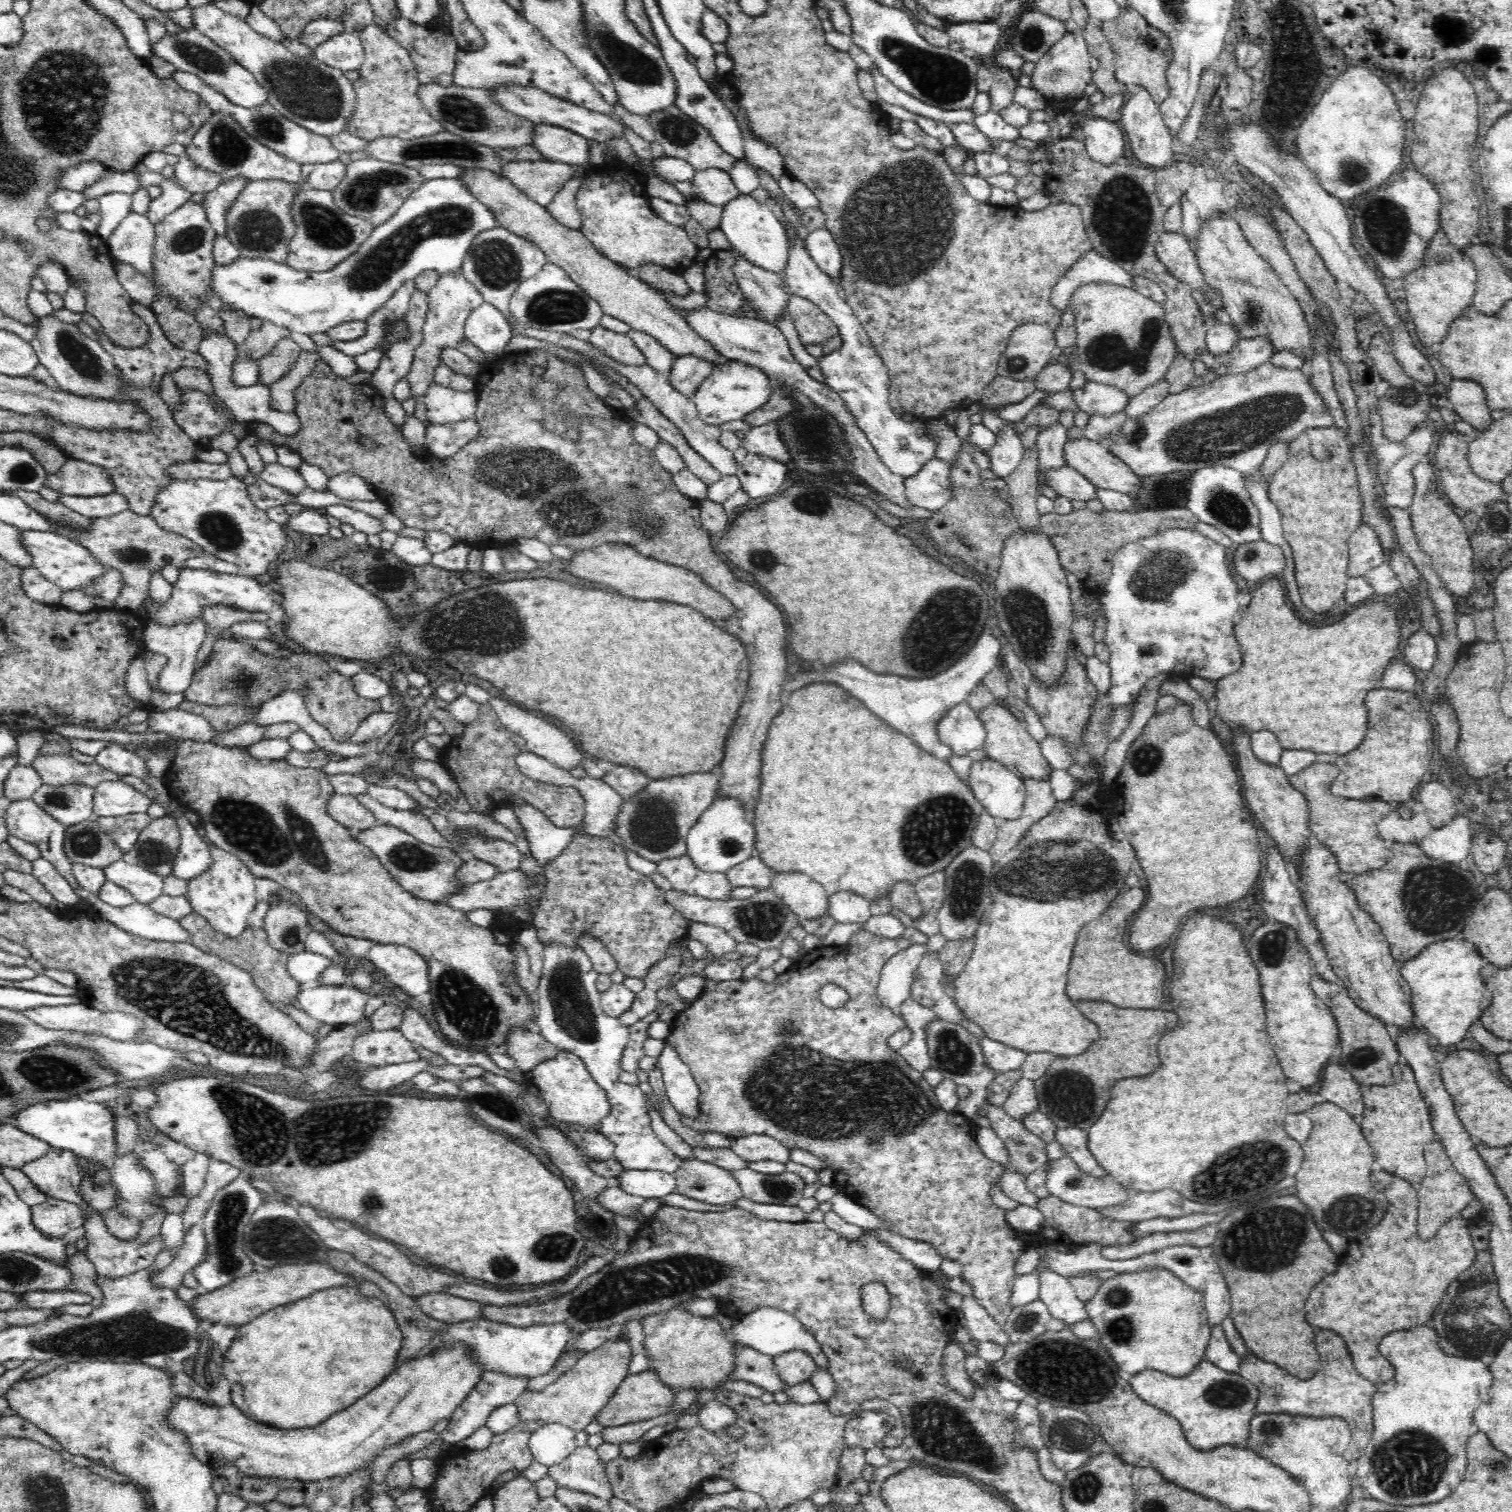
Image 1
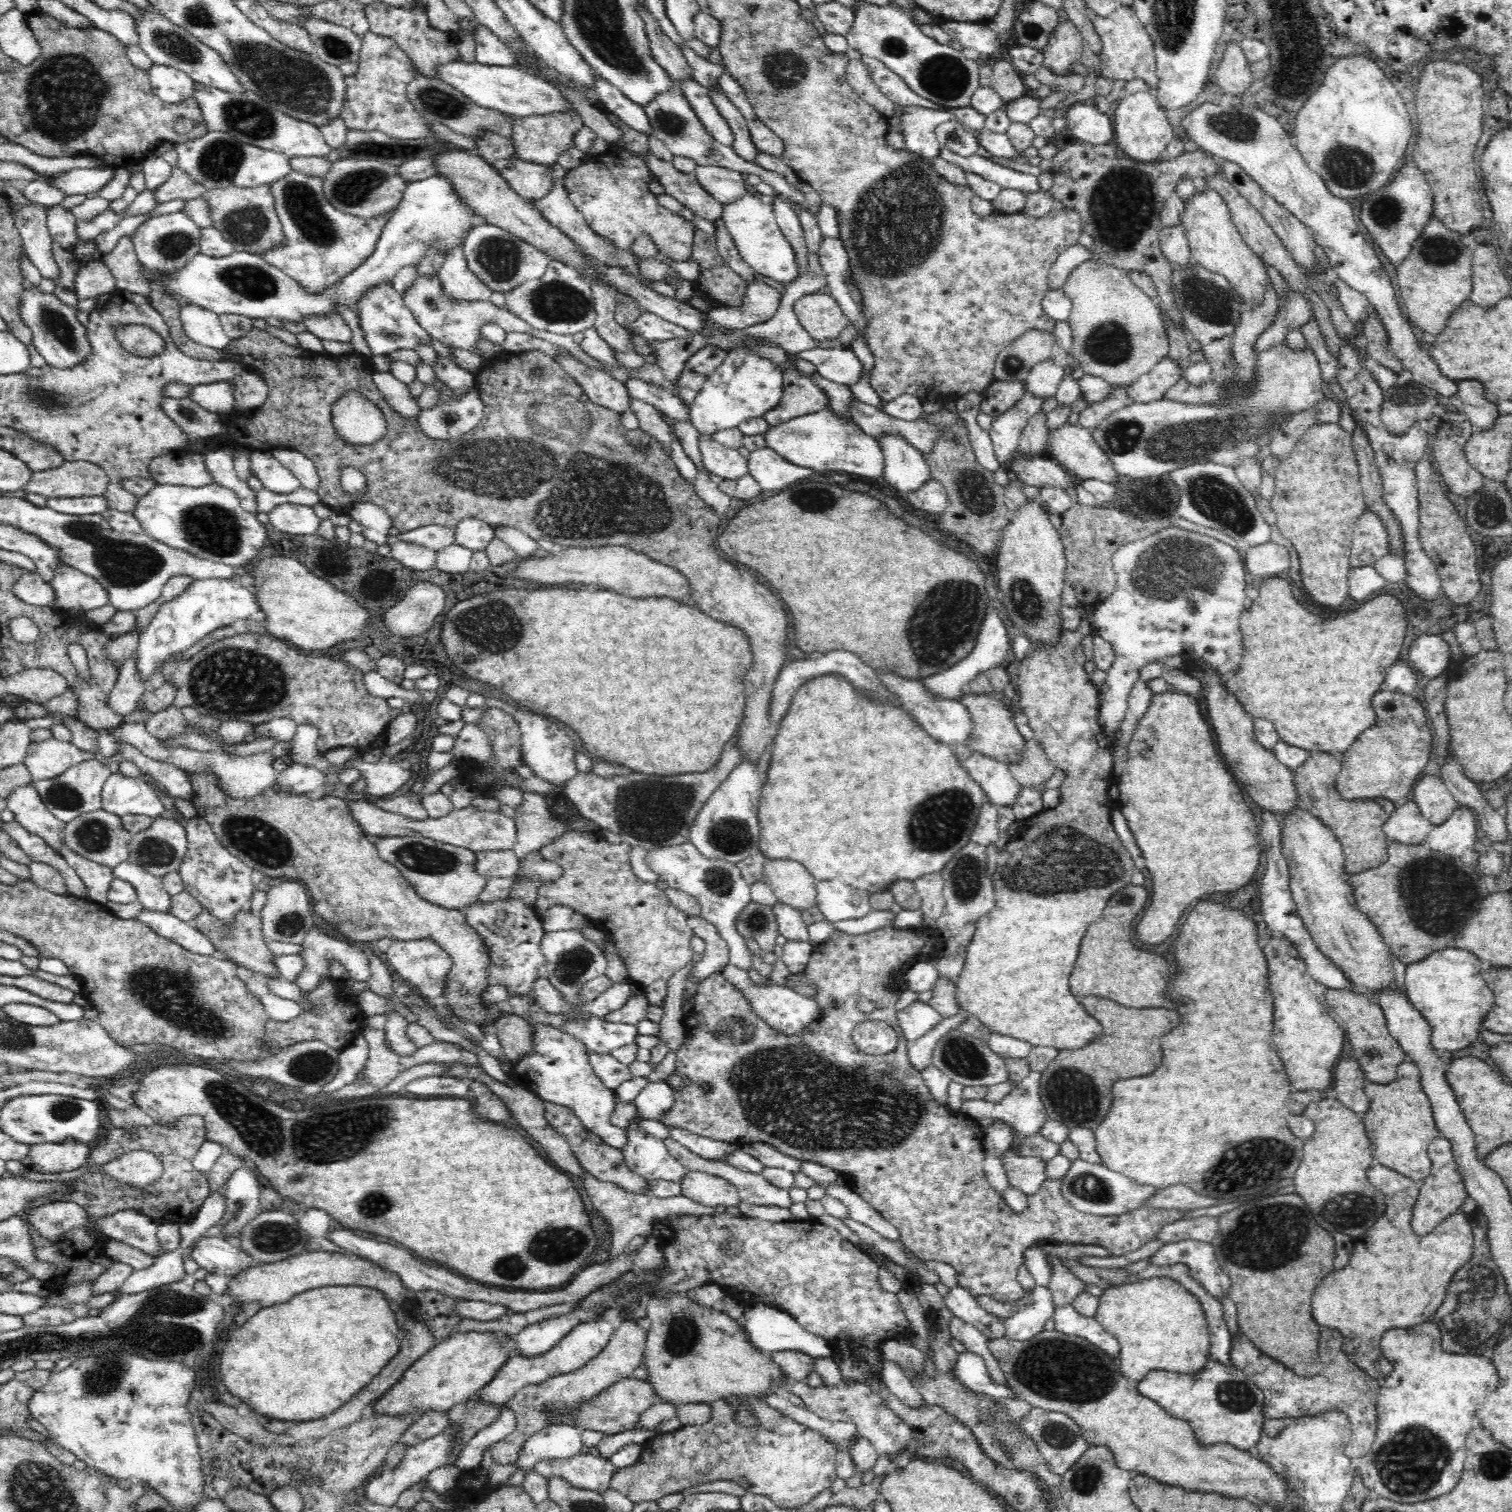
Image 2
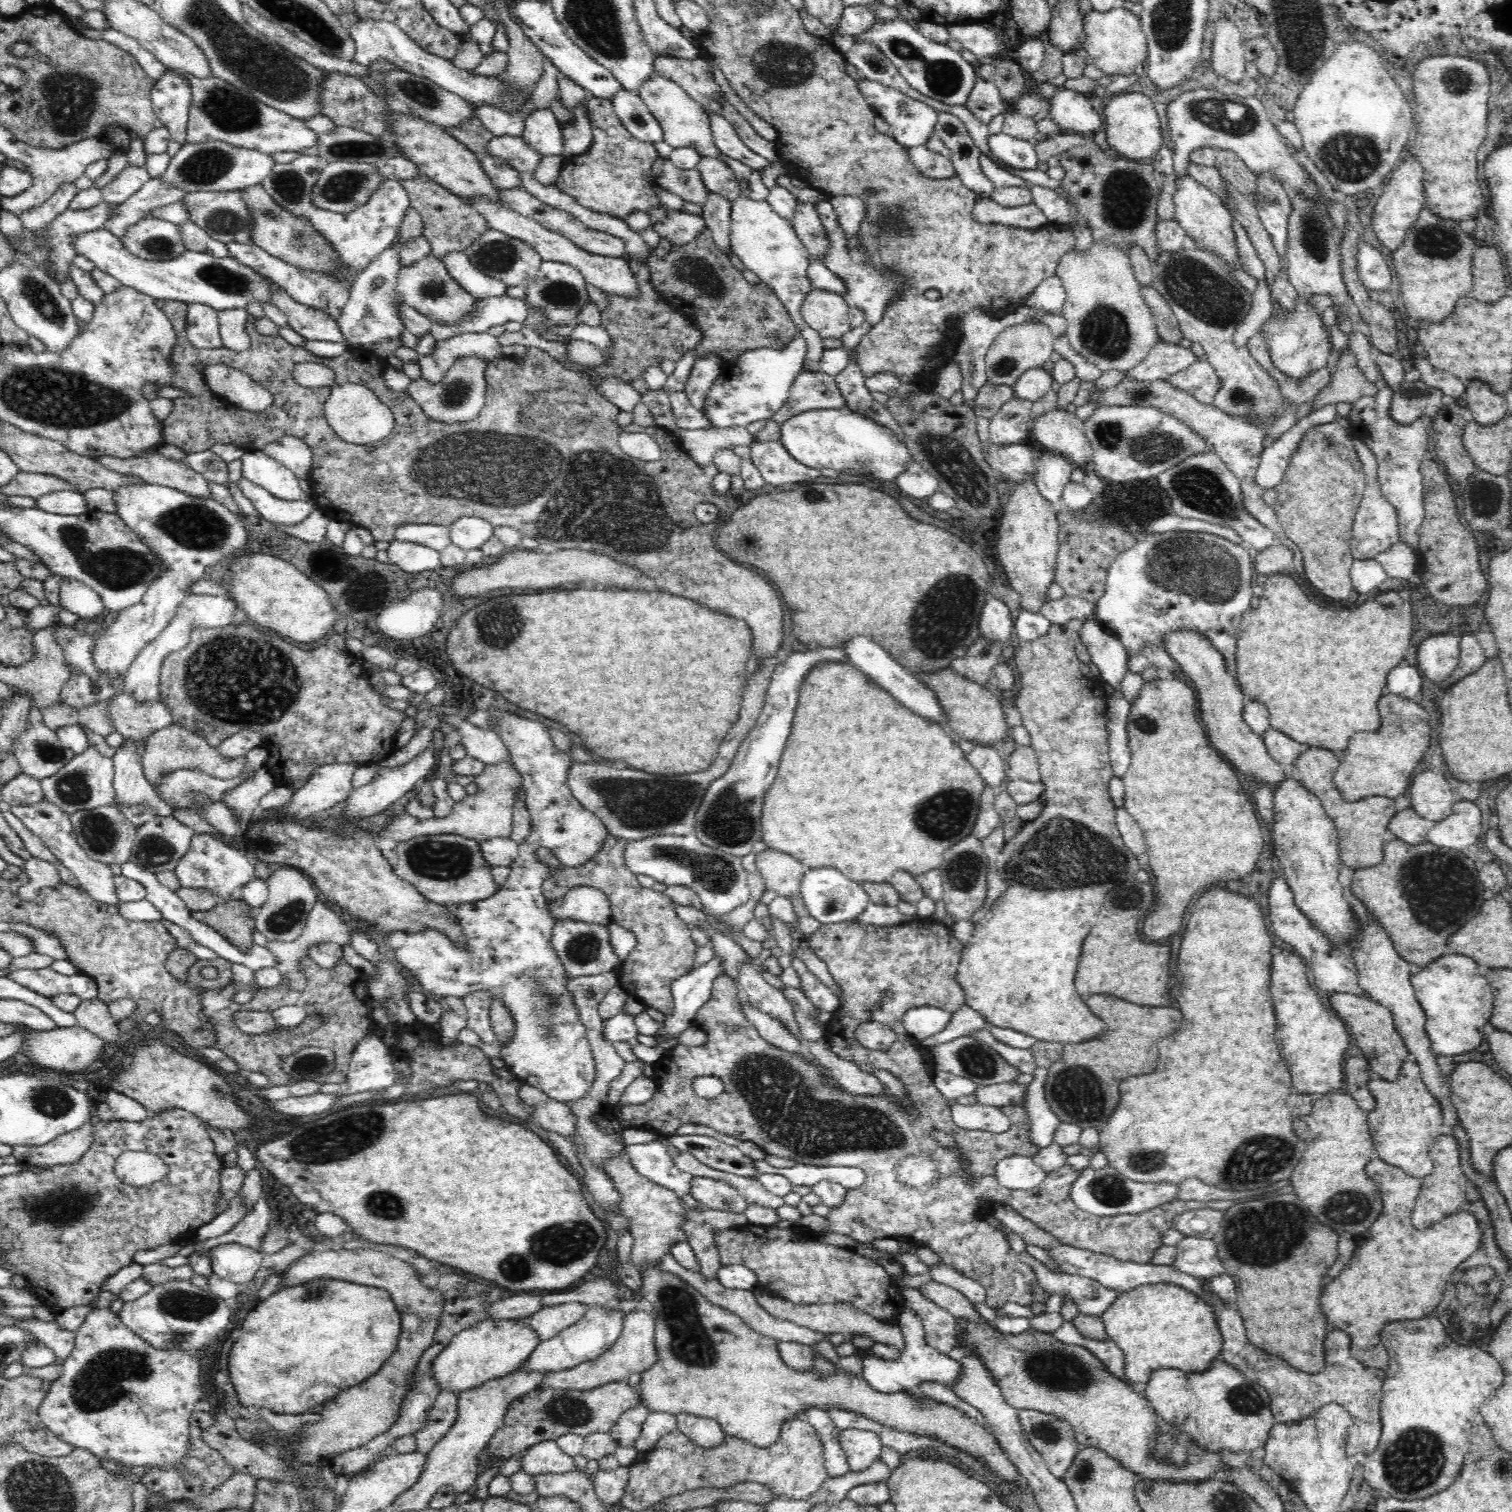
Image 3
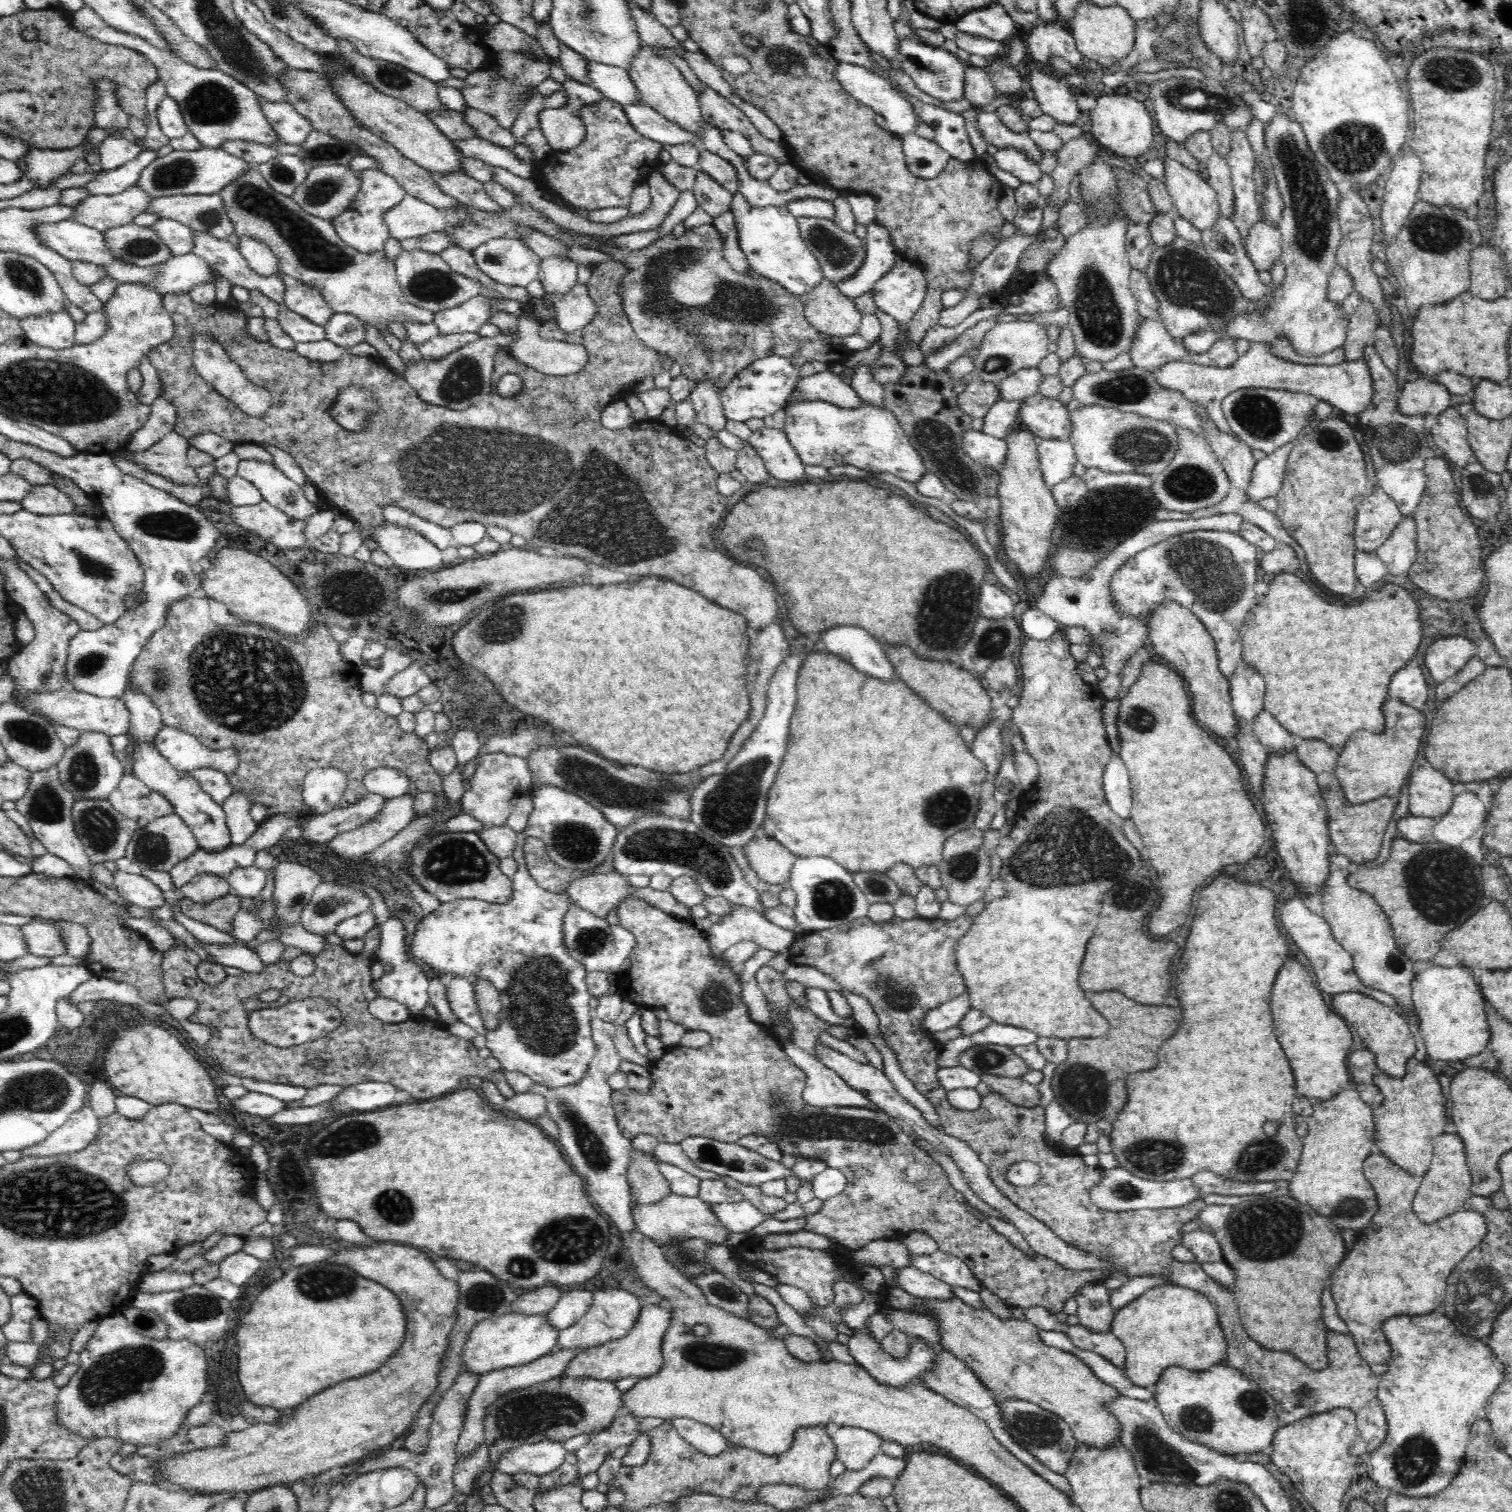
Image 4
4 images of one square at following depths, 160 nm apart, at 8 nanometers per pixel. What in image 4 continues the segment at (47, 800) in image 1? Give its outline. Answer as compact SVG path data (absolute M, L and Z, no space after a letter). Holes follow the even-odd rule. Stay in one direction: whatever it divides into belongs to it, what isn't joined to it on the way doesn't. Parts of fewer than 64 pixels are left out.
M98 732L80 734L78 742L67 748L62 760L58 762L58 776L63 788L69 790L74 801L107 800L116 790L125 774L123 763L114 757L110 737Z

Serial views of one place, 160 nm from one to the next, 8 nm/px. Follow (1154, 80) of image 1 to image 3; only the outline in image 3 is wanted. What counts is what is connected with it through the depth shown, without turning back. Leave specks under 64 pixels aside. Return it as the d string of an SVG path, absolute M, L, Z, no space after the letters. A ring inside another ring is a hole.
M1121 4L1106 12L1094 9L1088 11L1083 18L1083 33L1085 34L1085 50L1096 68L1104 75L1123 74L1128 76L1136 72L1136 66L1146 66L1148 58L1148 43L1146 33L1142 30L1141 19L1131 10Z

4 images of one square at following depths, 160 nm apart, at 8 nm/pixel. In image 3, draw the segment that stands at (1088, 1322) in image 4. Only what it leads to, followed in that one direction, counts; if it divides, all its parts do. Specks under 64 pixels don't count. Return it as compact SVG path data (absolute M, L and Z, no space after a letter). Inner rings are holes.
M1027 1252L1019 1256L1035 1272L1038 1287L1048 1294L1070 1295L1078 1305L1080 1313L1101 1317L1119 1295L1092 1278L1079 1274L1066 1274L1064 1271L1062 1274L1056 1274Z

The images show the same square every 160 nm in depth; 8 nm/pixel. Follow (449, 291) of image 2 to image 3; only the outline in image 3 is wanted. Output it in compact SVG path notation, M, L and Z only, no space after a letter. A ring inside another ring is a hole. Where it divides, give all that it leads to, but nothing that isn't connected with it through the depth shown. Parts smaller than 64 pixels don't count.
M463 251L449 253L443 262L450 276L461 288L477 299L506 294L507 284L497 278L482 274L471 264L470 258Z

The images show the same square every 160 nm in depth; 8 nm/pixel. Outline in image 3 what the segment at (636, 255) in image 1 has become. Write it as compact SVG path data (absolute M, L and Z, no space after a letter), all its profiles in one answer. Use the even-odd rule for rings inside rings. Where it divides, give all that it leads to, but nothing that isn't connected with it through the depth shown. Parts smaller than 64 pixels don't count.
M593 96L586 101L586 110L594 142L584 154L566 158L555 186L586 209L624 221L637 210L649 213L654 208L665 208L659 200L653 175L653 162L659 157L654 143L632 136L615 113L611 99ZM668 209L664 222L656 222L652 226L660 237L670 240L672 246L692 242L707 228L703 217L671 209Z

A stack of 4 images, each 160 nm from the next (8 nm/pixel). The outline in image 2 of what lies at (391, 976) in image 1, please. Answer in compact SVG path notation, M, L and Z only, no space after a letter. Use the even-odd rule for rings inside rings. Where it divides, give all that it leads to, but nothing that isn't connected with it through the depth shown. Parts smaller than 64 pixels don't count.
M398 940L386 950L390 968L410 982L413 991L423 997L436 998L444 994L445 978L451 969L451 958L432 940Z

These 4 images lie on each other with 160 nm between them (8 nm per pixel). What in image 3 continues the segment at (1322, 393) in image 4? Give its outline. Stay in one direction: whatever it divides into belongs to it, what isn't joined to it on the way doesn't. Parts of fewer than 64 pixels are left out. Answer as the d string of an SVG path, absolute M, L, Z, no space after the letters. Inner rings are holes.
M1198 360L1186 370L1172 374L1168 381L1180 390L1186 391L1200 403L1212 405L1221 385L1214 367L1206 360Z

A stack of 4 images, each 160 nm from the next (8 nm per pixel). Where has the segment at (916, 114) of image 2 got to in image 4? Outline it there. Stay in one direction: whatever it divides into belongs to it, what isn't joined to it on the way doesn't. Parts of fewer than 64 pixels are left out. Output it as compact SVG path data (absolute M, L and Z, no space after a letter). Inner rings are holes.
M846 62L838 63L834 75L836 75L836 80L844 87L846 93L884 117L885 125L883 129L886 132L902 137L906 134L912 134L914 128L918 126L920 120L918 120L918 115L916 115L912 103L898 89L894 89L892 83L886 77L882 77L882 75L878 75L878 73L860 65Z

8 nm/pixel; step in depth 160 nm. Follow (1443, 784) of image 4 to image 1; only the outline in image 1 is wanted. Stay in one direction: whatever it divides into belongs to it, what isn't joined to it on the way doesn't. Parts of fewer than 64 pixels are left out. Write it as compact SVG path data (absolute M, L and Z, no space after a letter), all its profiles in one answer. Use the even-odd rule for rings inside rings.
M1432 781L1420 787L1418 799L1424 805L1430 824L1442 828L1457 814L1457 801L1449 788L1441 782Z

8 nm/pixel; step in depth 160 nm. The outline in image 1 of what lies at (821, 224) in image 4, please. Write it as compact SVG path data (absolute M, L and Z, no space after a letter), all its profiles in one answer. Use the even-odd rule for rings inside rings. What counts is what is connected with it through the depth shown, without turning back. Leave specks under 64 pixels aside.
M676 105L650 114L648 121L654 129L655 141L664 148L665 156L685 160L694 167L696 172L708 168L729 171L738 162L737 158L724 152L705 126L686 116Z

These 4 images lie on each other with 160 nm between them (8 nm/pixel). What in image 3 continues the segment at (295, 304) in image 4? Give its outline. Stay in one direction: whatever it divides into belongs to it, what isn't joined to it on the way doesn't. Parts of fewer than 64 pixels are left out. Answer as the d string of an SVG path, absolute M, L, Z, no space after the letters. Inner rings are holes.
M232 242L228 244L228 249L231 256L234 256L242 264L250 266L253 270L272 280L276 285L284 289L296 302L318 308L328 313L334 320L339 320L344 305L349 300L351 291L350 283L346 279L340 281L334 275L324 275L324 273L301 270L284 260L271 256L268 252L261 251L259 246L256 246L253 242L246 242L246 244L243 242Z

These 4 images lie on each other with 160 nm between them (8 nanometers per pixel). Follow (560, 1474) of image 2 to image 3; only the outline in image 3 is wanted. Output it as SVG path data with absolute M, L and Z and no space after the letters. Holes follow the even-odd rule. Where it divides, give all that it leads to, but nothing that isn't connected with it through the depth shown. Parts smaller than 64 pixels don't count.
M555 1440L538 1442L524 1451L522 1471L538 1474L564 1474L575 1470L574 1457L566 1454ZM621 1466L612 1470L599 1468L596 1474L589 1479L595 1485L596 1494L603 1500L602 1503L606 1506L621 1504L629 1481L629 1470L628 1467Z

